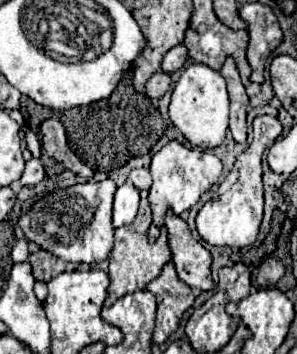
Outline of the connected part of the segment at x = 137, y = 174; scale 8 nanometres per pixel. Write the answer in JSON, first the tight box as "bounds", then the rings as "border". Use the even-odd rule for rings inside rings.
{"bounds":[129,167,151,191],"border":[[[141,167],[141,169],[133,169],[133,171],[129,173],[129,181],[131,181],[139,191],[151,187],[151,175],[149,175],[149,171],[143,169],[143,167]]]}

